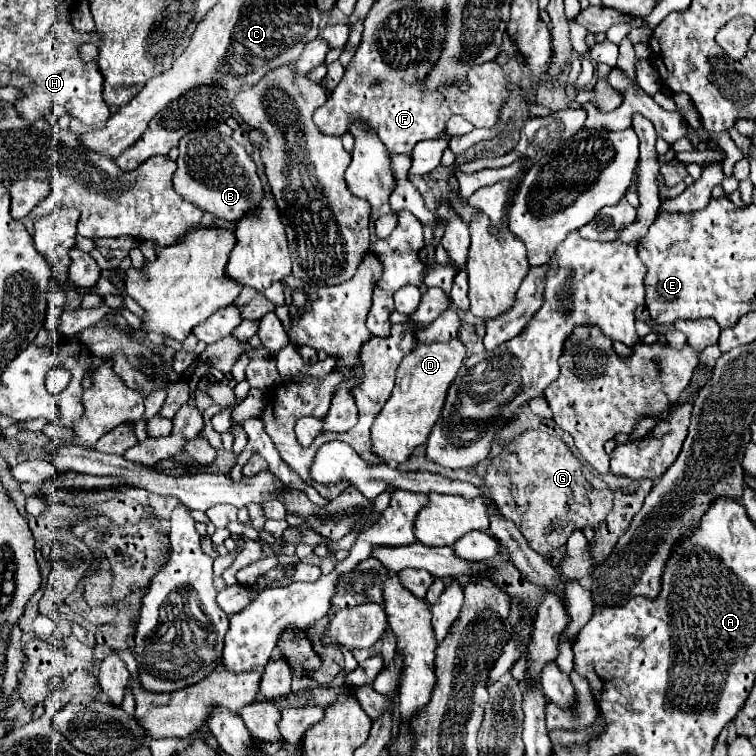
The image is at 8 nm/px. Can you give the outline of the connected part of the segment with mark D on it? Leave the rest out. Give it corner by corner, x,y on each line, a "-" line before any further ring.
459,338
443,344
417,344
417,348
403,358
397,368
397,382
391,398
377,414
371,426
371,452
385,464
409,460
427,440
429,428
441,416
441,404
445,402
445,392
455,380
461,362
465,360
465,344

